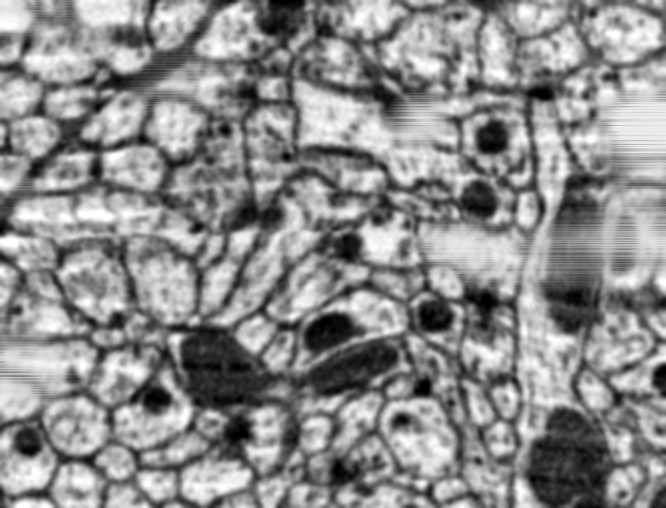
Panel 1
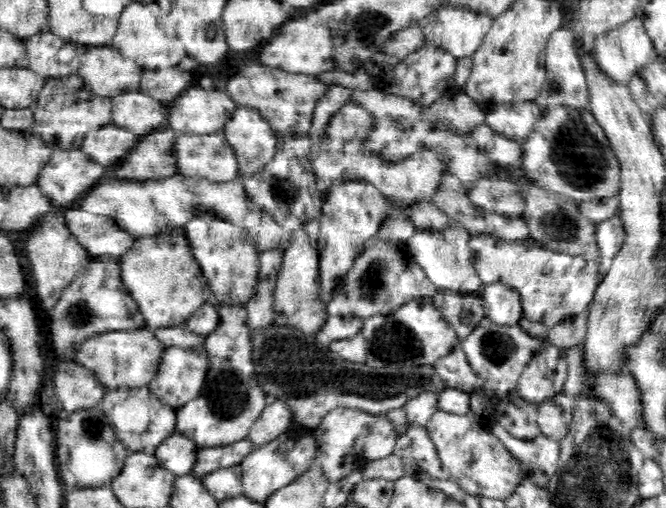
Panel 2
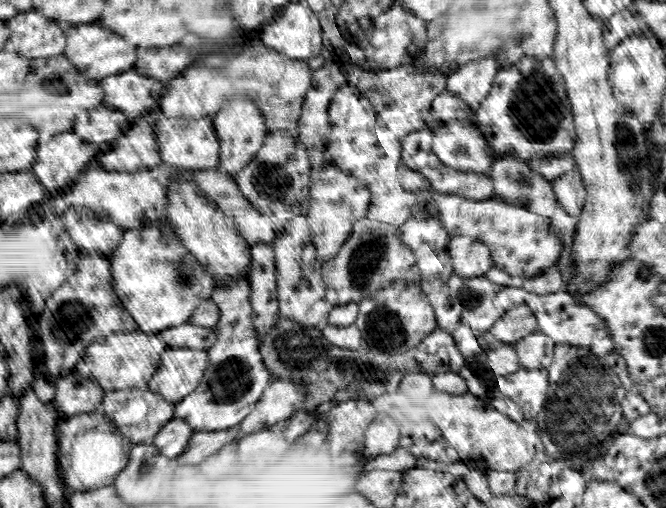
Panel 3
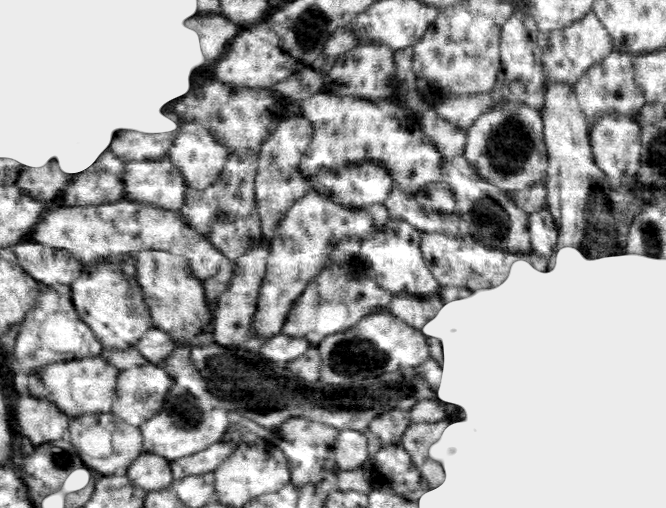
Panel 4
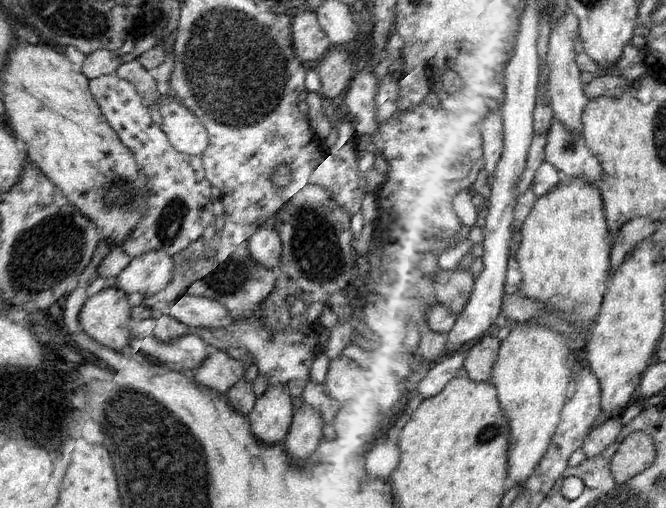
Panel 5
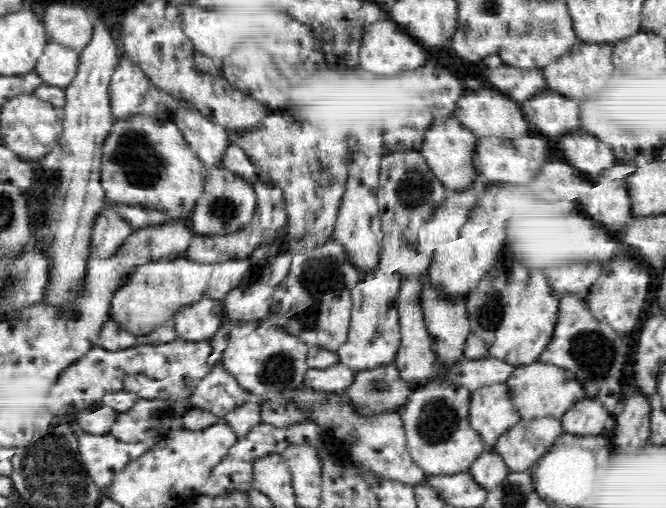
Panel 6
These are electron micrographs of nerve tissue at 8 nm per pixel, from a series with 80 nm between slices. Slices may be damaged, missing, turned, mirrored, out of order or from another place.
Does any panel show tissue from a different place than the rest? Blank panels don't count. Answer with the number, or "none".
5

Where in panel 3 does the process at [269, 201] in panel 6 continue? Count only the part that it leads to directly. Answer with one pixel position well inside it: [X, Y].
[417, 155]

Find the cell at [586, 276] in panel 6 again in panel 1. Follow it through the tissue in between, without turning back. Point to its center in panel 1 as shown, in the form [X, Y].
[27, 253]

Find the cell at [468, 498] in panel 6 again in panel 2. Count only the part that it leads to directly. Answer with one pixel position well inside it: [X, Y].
[209, 459]

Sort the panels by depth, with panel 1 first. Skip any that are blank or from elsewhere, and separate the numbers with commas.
1, 4, 2, 3, 6

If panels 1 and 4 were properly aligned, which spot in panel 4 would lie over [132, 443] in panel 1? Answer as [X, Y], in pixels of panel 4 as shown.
[167, 450]

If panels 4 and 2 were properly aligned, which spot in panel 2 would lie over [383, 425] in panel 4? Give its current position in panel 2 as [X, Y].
[414, 411]

